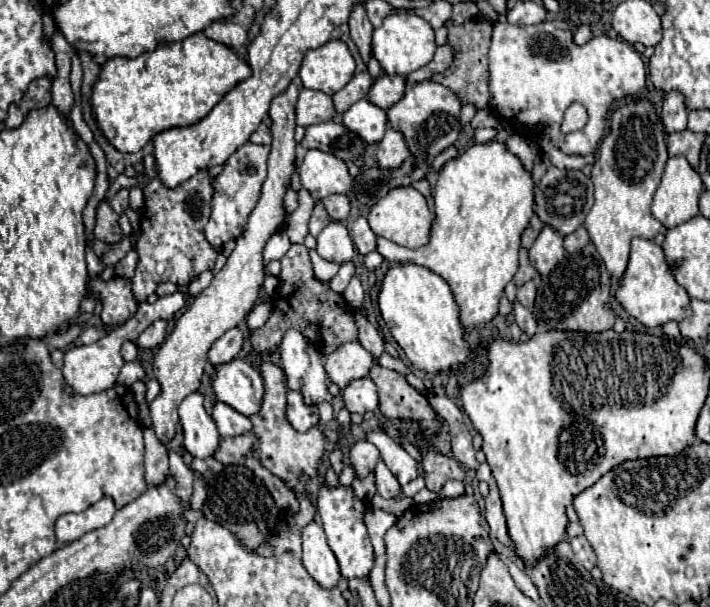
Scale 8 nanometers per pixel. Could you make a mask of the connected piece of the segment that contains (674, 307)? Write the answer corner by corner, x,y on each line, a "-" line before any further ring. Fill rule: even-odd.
632,238
630,260
616,290
616,302
626,310
628,316
636,318
648,328
662,326
670,320
680,322
690,316
690,296
682,286
678,286
678,282
668,272
662,248
652,240
644,238

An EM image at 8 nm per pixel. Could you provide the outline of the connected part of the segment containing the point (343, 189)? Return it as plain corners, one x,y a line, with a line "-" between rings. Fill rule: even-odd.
308,150
300,166
302,186
314,198
326,198
330,194
348,194
352,188
352,176
344,160
322,150

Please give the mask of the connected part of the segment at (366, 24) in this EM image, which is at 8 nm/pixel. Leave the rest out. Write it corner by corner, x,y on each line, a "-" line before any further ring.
364,4
362,6
356,6
350,14
350,38
354,40
354,44
358,46
358,52
362,56
362,60
368,64
370,60
370,38
372,38
372,24
370,20
366,18
366,10
364,10

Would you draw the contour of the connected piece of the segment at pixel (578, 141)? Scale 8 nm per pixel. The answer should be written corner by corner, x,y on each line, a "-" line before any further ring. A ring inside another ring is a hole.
550,20
550,22
540,22
534,26
514,26
508,22
496,22
494,32
492,32
492,46
490,46
490,92
492,92
492,110
510,124
526,124
526,130
530,134
544,134
554,144
564,152
564,154
592,154
598,146
598,142
604,136
604,120
610,104
616,98
626,98
634,96
644,88
646,82
646,72
644,72
644,62
642,56
634,50
632,44
614,40
608,36
596,36
584,46
576,46
572,42
572,34
562,20
-
580,102
588,110
588,126
584,126
578,132
562,134
560,124
564,118
564,110
572,104

